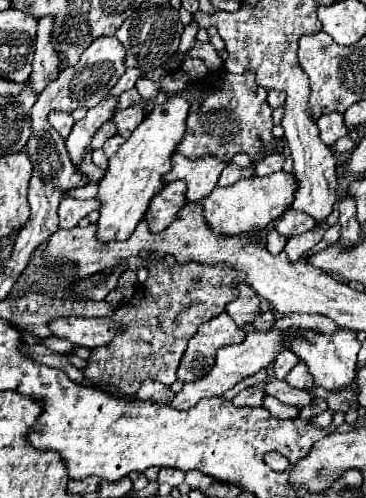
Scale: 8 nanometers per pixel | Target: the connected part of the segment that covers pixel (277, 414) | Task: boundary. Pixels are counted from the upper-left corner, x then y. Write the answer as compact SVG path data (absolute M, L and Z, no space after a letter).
M265 396L263 406L271 412L273 418L279 418L279 420L291 420L291 418L297 418L299 416L299 410L297 408L289 408L287 404L281 404L275 396Z

